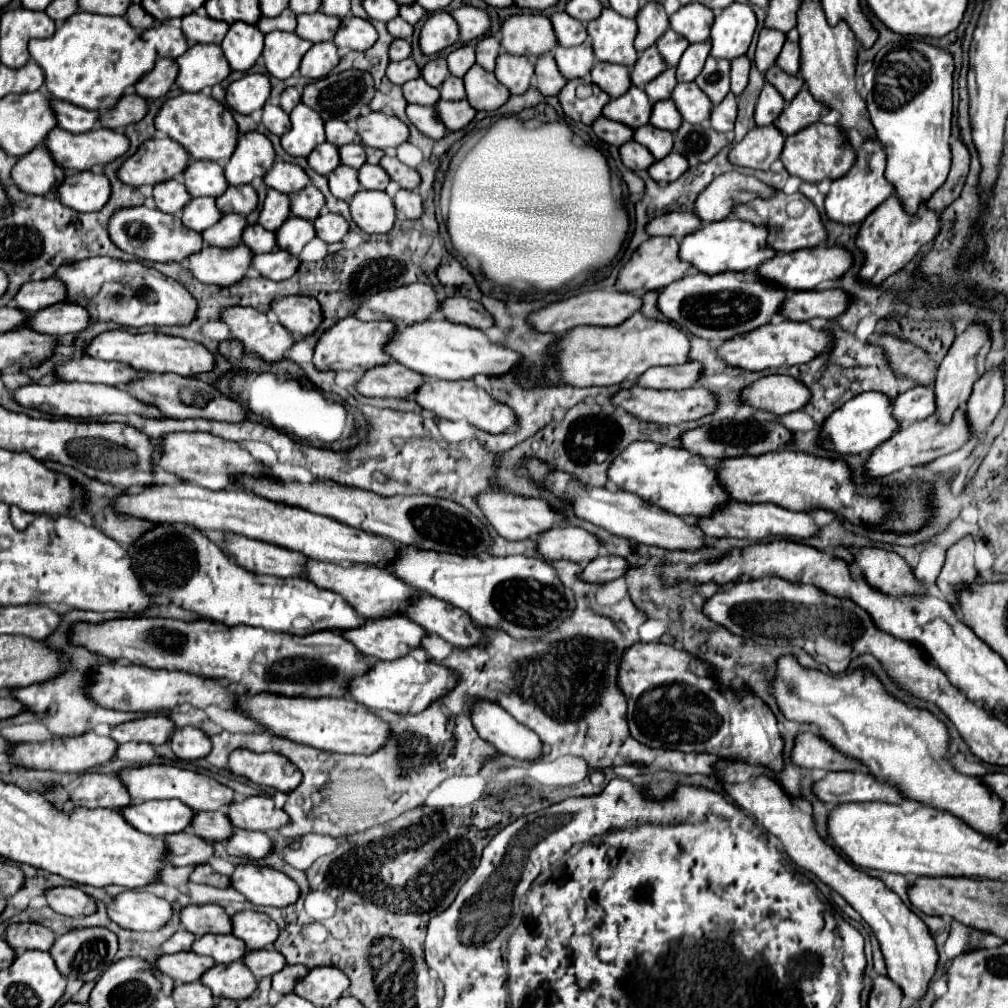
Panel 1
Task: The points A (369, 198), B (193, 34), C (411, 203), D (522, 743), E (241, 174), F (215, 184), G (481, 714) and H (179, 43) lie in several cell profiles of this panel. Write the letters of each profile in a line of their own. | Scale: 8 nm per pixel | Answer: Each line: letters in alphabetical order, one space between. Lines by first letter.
A
B
C
D G
E
F
H

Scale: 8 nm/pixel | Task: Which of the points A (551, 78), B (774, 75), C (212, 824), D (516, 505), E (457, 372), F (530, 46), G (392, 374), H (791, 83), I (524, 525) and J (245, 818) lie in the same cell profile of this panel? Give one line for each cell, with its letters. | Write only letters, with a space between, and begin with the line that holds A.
A
B H
C
D I
E
F
G
J

